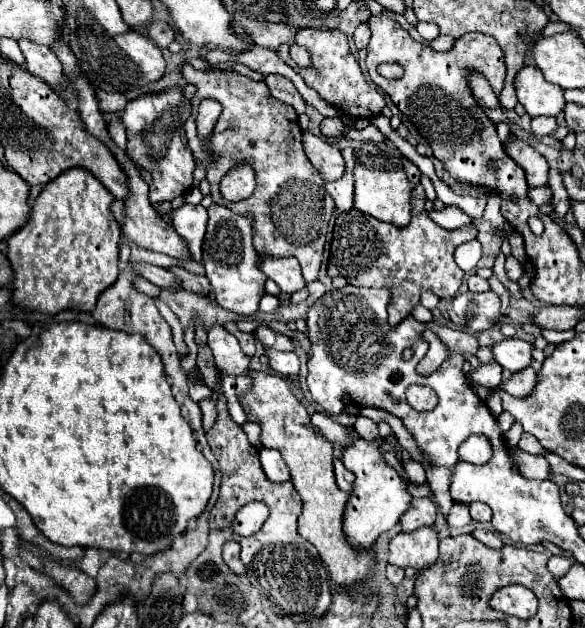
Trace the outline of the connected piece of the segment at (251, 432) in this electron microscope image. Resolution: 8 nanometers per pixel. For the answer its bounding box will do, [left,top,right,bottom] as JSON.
[242,422,262,448]

